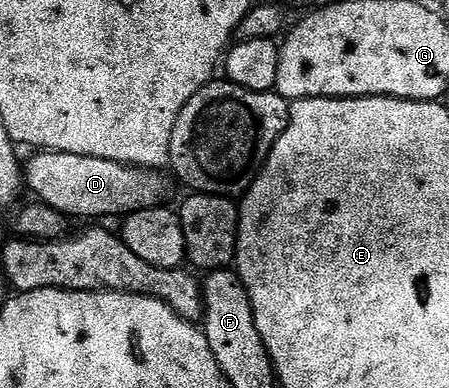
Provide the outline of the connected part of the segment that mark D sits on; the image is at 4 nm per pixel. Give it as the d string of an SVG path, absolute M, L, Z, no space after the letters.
M39 152L25 162L25 186L36 194L40 203L48 206L58 214L72 218L111 218L114 214L128 216L137 210L158 207L164 200L163 182L158 173L147 168L128 166L125 162L112 162L109 158L89 158L80 154L57 154Z

